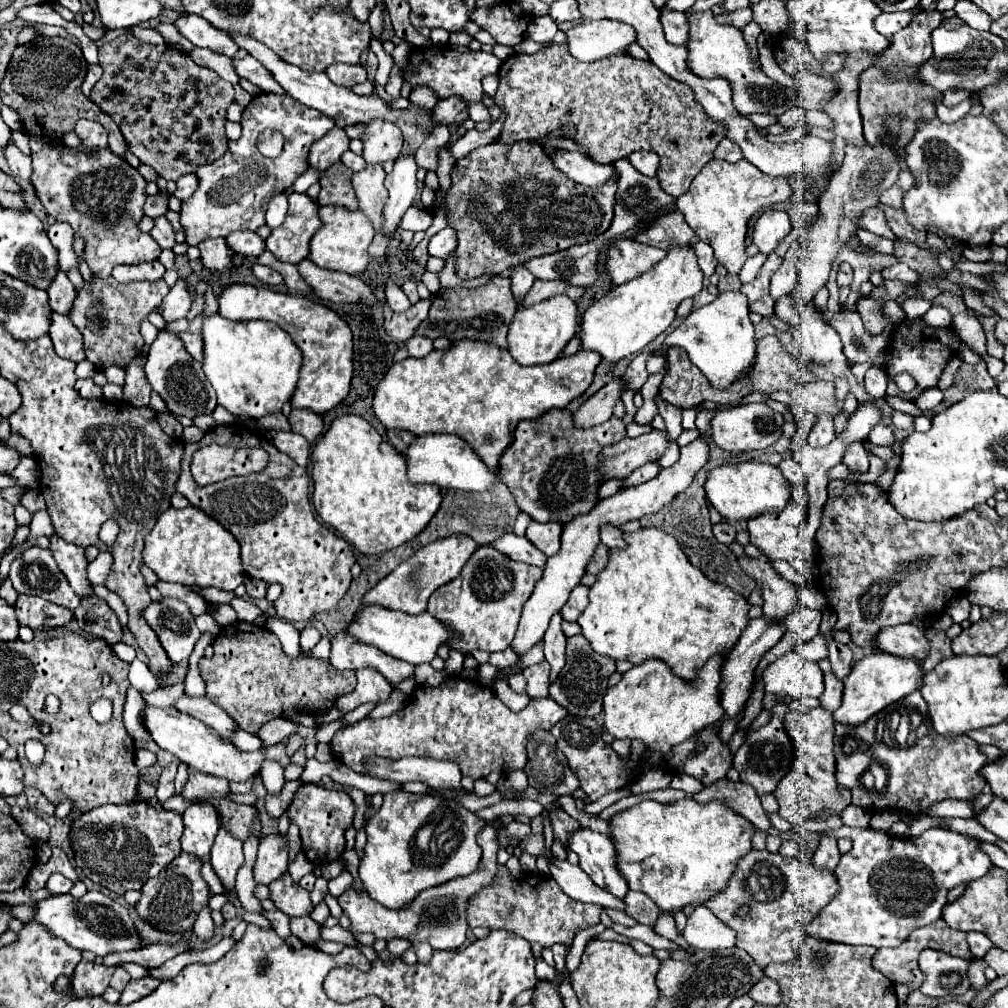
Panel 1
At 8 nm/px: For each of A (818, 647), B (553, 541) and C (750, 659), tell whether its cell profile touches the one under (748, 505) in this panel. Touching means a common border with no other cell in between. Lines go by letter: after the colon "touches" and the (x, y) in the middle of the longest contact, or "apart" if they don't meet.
A: apart
B: apart
C: apart

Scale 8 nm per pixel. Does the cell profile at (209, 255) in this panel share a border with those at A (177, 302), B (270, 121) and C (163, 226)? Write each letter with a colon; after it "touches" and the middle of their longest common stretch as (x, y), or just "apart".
A: apart
B: touches (211, 237)
C: apart

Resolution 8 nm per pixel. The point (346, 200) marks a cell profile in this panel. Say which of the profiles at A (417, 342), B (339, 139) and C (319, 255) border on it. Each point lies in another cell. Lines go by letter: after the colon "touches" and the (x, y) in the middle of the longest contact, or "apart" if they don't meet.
A: apart
B: touches (329, 167)
C: touches (339, 205)

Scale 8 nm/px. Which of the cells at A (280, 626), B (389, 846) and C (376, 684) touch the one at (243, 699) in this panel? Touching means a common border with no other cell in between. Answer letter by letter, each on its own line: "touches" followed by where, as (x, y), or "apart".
A: touches (281, 643)
B: apart
C: touches (351, 691)

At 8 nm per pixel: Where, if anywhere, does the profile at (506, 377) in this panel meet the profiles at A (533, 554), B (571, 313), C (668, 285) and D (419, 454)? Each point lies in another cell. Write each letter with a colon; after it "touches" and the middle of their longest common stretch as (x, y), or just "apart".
A: apart
B: touches (532, 364)
C: touches (593, 350)
D: touches (466, 445)

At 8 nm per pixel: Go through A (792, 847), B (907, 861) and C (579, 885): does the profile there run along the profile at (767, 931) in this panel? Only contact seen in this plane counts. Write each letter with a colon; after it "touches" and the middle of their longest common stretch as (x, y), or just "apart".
A: touches (785, 856)
B: touches (824, 904)
C: apart

